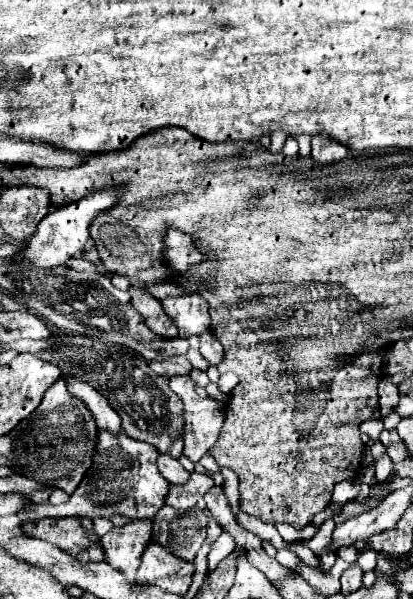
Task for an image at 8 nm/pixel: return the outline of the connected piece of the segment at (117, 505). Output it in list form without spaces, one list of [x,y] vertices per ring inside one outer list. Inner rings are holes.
[[[99,428],[97,448],[93,454],[93,464],[89,472],[83,476],[77,490],[71,494],[67,504],[31,504],[29,510],[19,512],[19,518],[25,522],[27,518],[43,518],[43,516],[89,516],[89,518],[111,518],[115,514],[125,518],[153,518],[157,510],[165,506],[165,494],[169,490],[169,482],[161,478],[157,470],[159,452],[147,442],[139,442],[129,438],[125,432],[111,434]]]

